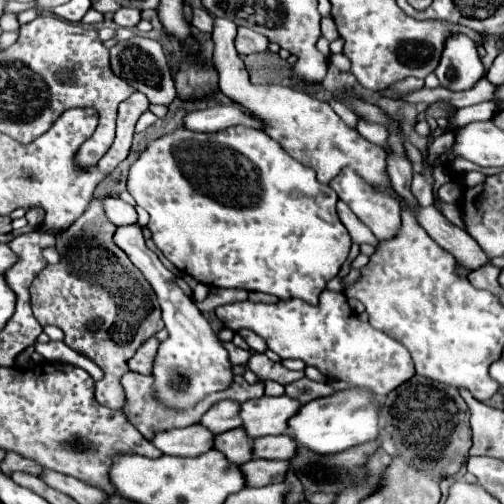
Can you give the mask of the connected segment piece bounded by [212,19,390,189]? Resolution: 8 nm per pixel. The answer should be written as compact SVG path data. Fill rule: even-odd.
M214 19L214 65L220 75L220 91L234 103L246 107L246 111L250 111L252 117L260 123L262 131L276 139L296 161L312 167L320 183L330 183L346 165L356 167L362 179L366 179L374 187L384 189L384 185L390 183L386 175L386 153L382 151L382 147L360 137L360 133L348 127L326 101L282 85L252 85L248 81L248 71L234 49L234 37L236 25L232 21Z

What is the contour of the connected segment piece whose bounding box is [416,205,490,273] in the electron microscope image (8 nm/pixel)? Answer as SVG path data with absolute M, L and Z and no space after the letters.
M418 207L418 221L420 225L426 229L426 233L448 253L454 255L454 259L470 273L474 269L480 269L482 265L488 265L490 259L486 257L486 253L482 253L480 245L460 227L452 225L450 221L446 221L446 217L442 217L442 213L434 207Z

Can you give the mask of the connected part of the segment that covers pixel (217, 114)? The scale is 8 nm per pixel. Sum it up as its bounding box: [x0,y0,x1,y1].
[184,107,258,133]

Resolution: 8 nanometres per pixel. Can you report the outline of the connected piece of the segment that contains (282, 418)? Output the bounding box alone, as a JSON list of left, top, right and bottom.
[240,395,302,437]

